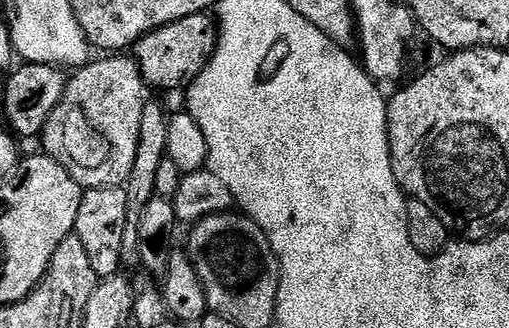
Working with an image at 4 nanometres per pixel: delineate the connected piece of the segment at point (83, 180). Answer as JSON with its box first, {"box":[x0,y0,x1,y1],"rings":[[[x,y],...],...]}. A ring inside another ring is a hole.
{"box":[40,54,147,189],"rings":[[[109,54],[105,60],[94,59],[84,67],[76,69],[68,77],[65,93],[49,115],[45,130],[41,133],[40,143],[45,143],[44,155],[59,162],[75,178],[82,189],[115,187],[128,181],[135,166],[135,149],[139,147],[139,122],[147,103],[147,85],[137,68],[136,59],[129,60],[125,54]]]}

